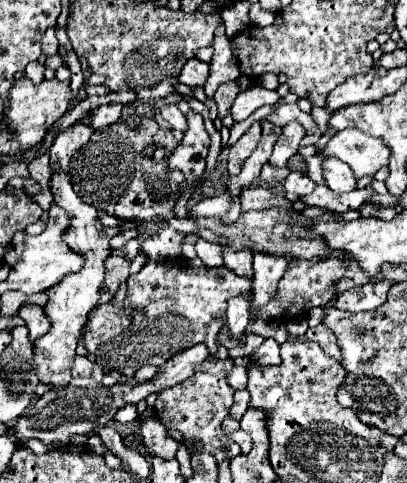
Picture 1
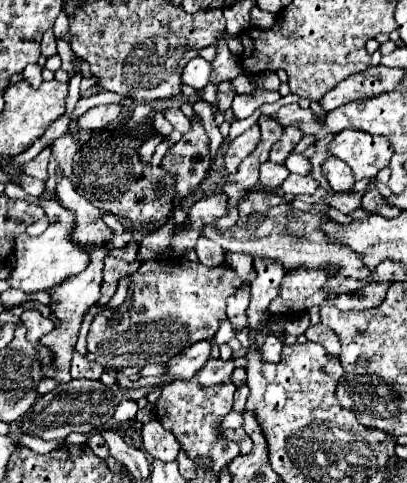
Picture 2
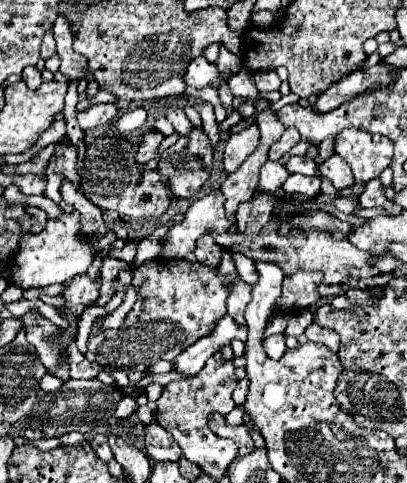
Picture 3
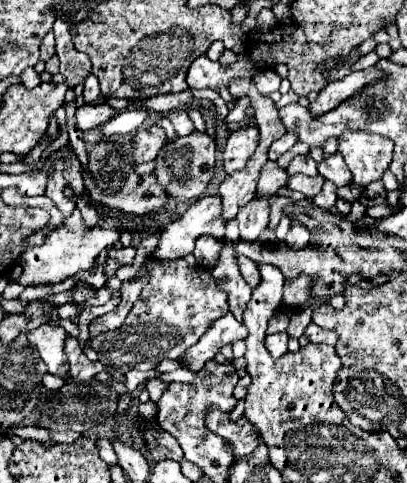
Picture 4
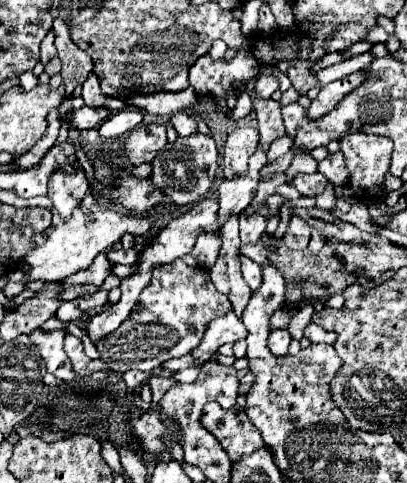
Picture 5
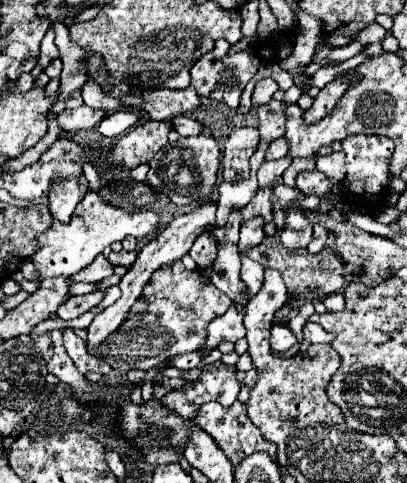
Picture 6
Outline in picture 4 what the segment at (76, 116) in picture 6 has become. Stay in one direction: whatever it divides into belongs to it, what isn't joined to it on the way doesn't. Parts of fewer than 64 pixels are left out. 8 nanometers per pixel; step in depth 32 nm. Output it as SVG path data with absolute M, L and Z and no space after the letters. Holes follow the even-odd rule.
M88 104L76 110L76 120L80 130L92 130L104 122L108 122L112 116L116 114L116 110L110 104Z

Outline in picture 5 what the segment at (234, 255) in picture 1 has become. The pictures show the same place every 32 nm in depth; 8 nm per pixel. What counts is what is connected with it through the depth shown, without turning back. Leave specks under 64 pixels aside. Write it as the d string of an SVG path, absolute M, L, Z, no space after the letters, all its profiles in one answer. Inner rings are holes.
M240 256L240 262L242 262L242 276L244 280L248 282L248 286L254 290L260 286L260 280L262 280L262 266L248 260L246 256Z

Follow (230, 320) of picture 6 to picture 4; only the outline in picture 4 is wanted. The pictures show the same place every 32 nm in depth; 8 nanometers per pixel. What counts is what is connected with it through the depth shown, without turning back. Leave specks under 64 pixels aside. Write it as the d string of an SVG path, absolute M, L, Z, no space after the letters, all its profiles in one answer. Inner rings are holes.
M226 314L216 324L212 324L212 328L190 348L188 354L180 358L180 362L184 368L198 372L208 360L214 358L216 352L220 352L224 344L232 344L234 340L244 338L246 338L244 324L240 324L232 314Z

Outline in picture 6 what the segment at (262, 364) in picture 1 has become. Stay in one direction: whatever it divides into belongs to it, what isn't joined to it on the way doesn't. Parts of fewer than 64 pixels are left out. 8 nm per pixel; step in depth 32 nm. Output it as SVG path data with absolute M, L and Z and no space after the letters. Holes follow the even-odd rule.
M274 326L270 334L270 348L274 352L286 352L292 344L296 342L294 334L290 332L288 326Z

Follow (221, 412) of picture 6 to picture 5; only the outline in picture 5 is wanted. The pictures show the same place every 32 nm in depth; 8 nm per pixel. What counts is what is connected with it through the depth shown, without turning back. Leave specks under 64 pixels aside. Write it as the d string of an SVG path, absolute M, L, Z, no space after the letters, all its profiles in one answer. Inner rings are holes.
M206 404L204 428L208 428L208 432L224 444L224 448L228 448L232 462L266 446L258 428L246 418L244 412L236 414L236 408L222 410L220 404Z

